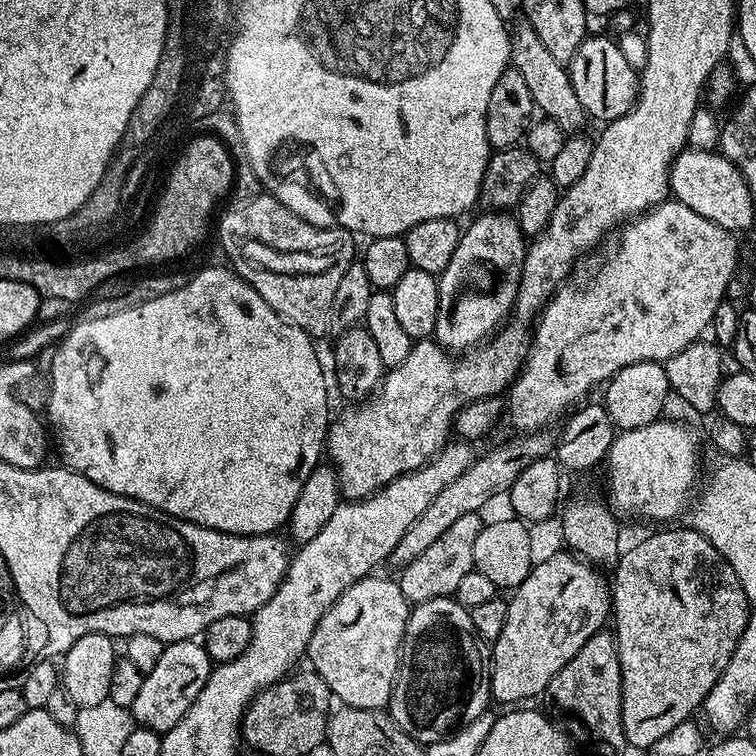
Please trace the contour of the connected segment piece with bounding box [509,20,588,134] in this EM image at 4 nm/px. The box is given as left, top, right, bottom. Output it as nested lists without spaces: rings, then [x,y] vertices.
[[[520,20],[515,28],[513,26],[509,40],[511,42],[511,67],[516,68],[522,78],[525,79],[526,86],[530,89],[533,105],[547,119],[558,124],[559,128],[566,134],[577,133],[588,115],[585,112],[578,96],[574,92],[567,67],[556,60],[552,53],[544,47],[538,34],[525,20]]]

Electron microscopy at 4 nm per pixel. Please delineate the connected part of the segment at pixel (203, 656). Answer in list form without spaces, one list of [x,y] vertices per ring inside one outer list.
[[[195,639],[165,644],[162,658],[158,658],[154,670],[147,672],[138,690],[138,698],[134,698],[130,709],[133,721],[141,728],[149,728],[161,734],[178,726],[186,710],[194,706],[194,698],[198,698],[202,686],[206,686],[206,678],[210,678],[213,667],[203,643]]]

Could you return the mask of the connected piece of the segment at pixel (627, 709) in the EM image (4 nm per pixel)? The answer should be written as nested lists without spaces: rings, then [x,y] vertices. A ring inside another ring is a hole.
[[[668,526],[665,532],[656,532],[653,536],[648,536],[645,540],[640,540],[637,542],[633,548],[625,547],[619,556],[619,560],[614,565],[613,576],[610,576],[610,616],[614,621],[616,619],[616,628],[614,627],[614,635],[616,637],[616,653],[620,659],[620,673],[622,674],[622,728],[626,730],[626,738],[628,739],[629,745],[633,749],[635,748],[644,748],[644,750],[651,749],[651,746],[654,742],[658,742],[658,738],[662,738],[662,734],[670,734],[670,730],[674,730],[674,726],[678,726],[678,722],[689,719],[693,715],[692,711],[699,709],[704,703],[704,699],[710,694],[710,690],[720,681],[720,675],[726,670],[726,666],[730,662],[730,658],[734,654],[736,649],[736,643],[742,638],[742,630],[746,630],[746,622],[750,615],[750,603],[747,600],[746,594],[743,593],[742,586],[739,585],[738,576],[735,573],[735,570],[727,564],[727,562],[720,556],[718,550],[711,545],[711,542],[705,538],[702,533],[696,532],[695,529],[689,526],[683,526],[683,528],[672,528],[676,526]]]

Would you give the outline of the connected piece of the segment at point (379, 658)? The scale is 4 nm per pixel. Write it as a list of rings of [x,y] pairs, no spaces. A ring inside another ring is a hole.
[[[380,575],[363,576],[345,590],[330,610],[326,610],[308,643],[306,660],[312,663],[309,664],[311,671],[319,674],[326,682],[329,693],[349,708],[387,709],[392,683],[396,681],[396,668],[400,665],[400,644],[404,641],[410,605],[399,583]]]

